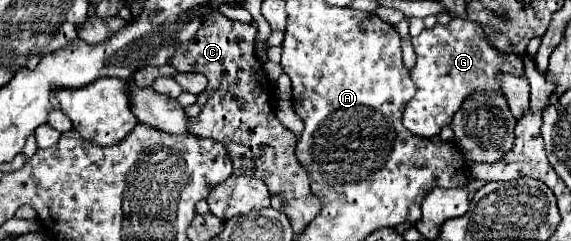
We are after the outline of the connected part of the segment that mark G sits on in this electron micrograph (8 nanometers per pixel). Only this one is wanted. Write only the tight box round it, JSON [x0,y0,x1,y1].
[404,19,524,139]

